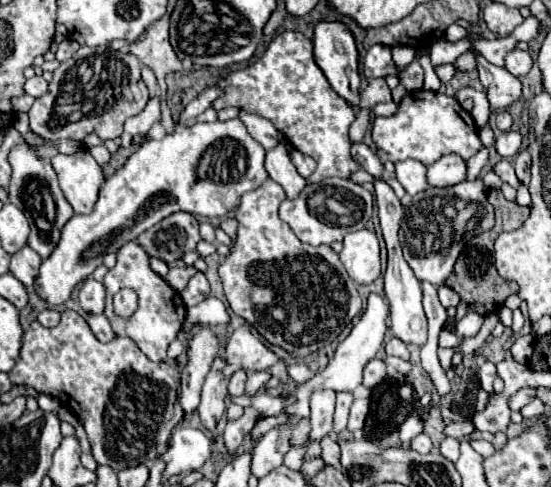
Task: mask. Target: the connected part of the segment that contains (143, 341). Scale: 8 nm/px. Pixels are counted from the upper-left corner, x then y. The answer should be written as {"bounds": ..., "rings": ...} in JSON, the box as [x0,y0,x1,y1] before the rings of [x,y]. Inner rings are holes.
{"bounds":[103,243,185,361],"rings":[[[125,243],[117,251],[117,265],[109,269],[109,273],[103,279],[105,285],[105,317],[109,319],[115,335],[119,337],[129,337],[137,343],[137,347],[151,359],[151,361],[165,361],[167,359],[167,347],[171,341],[177,339],[177,333],[183,327],[185,321],[185,305],[181,301],[181,295],[167,285],[163,277],[159,277],[155,271],[149,267],[149,255],[137,245],[137,243]],[[131,287],[135,289],[139,297],[139,309],[135,315],[127,321],[119,319],[113,311],[113,295],[123,289]]]}

